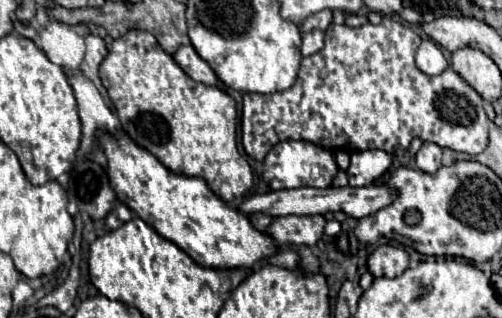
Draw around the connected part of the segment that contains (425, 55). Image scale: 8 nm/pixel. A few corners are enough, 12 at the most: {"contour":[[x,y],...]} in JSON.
{"contour":[[423,41],[415,63],[425,75],[447,69],[445,55],[435,41]]}

